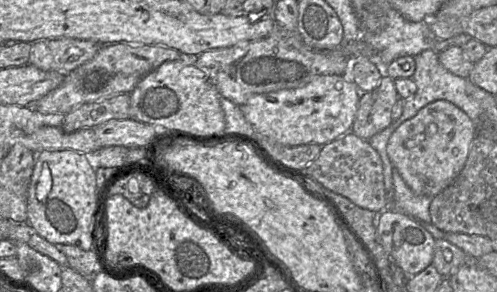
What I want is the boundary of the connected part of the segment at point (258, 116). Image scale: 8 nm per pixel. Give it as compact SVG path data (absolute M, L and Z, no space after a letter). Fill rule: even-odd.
M319 75L299 88L255 94L239 105L257 134L287 146L325 145L350 132L361 91L347 75Z

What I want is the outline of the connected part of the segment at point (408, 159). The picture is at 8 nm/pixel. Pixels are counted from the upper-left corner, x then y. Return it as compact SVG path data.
M437 100L395 129L387 143L387 154L415 194L434 197L458 177L476 135L476 123L463 110L449 101Z

